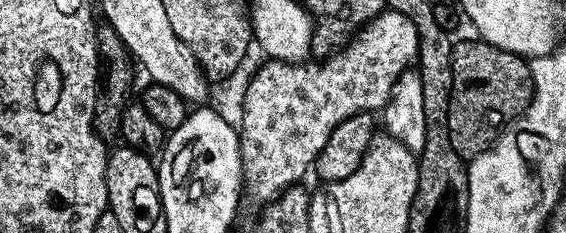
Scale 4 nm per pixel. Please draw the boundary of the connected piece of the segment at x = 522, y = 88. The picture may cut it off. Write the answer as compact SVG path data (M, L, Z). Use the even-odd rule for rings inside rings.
M489 42L453 43L453 87L451 88L451 104L447 112L447 128L451 132L451 144L455 152L466 160L475 160L485 153L497 141L497 135L506 126L516 123L524 114L533 98L533 77L529 71L529 62L520 54L512 54L503 48L493 46Z

